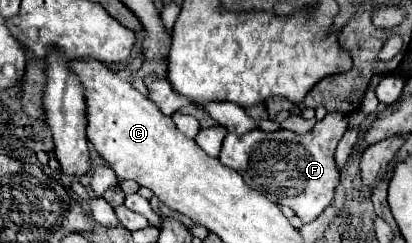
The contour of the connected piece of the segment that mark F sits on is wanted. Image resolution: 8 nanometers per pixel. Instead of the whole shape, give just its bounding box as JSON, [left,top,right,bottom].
[219,113,347,223]

